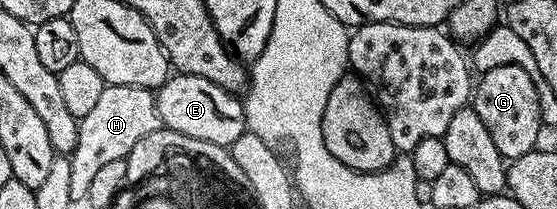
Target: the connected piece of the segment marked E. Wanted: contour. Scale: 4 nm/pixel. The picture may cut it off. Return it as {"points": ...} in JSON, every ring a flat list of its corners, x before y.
{"points":[[175,72,154,93,154,102,158,112,159,122,172,131,180,131,180,135,192,135,192,139,204,139,204,143,230,146,240,139,240,135,247,132,245,107,241,100,234,98,235,94,224,87,216,87,208,79,200,79,200,75,188,75]]}

